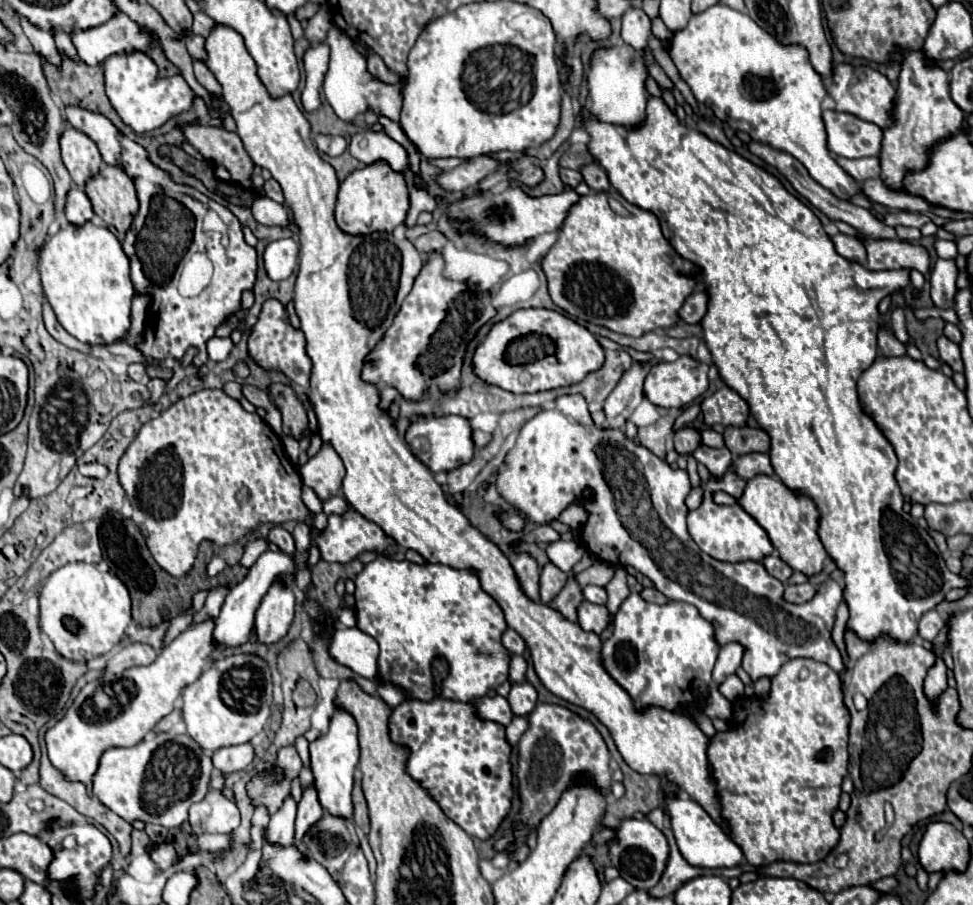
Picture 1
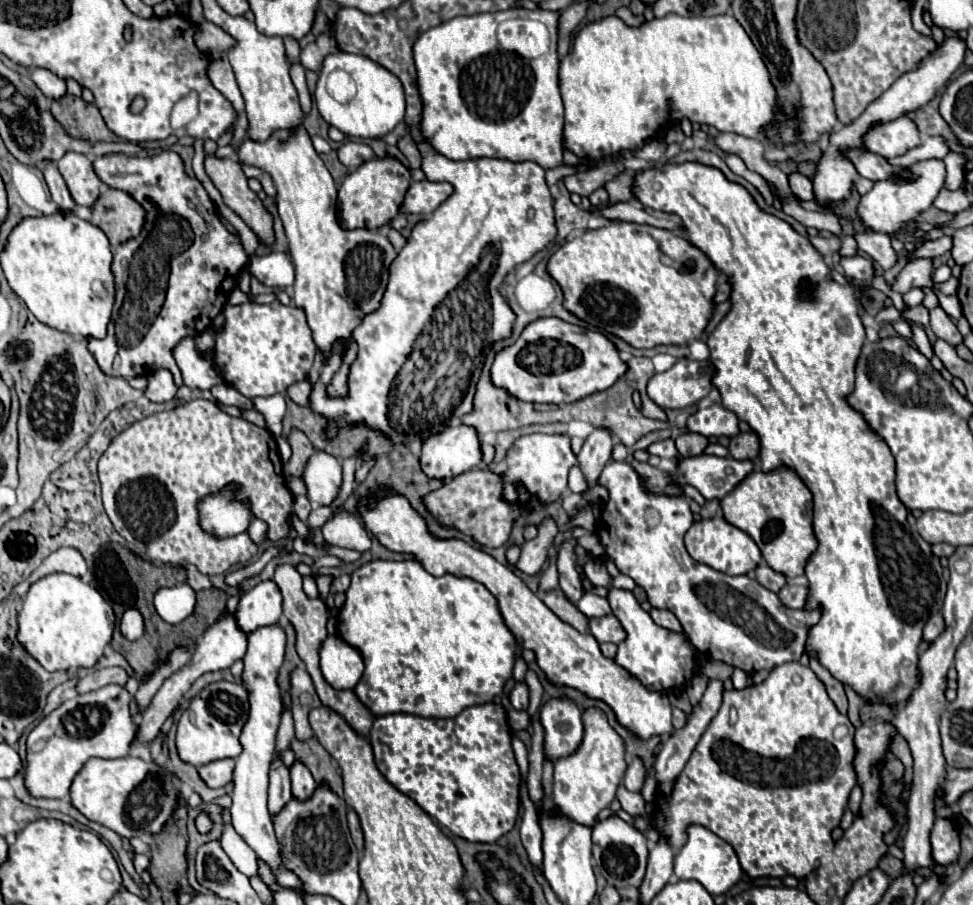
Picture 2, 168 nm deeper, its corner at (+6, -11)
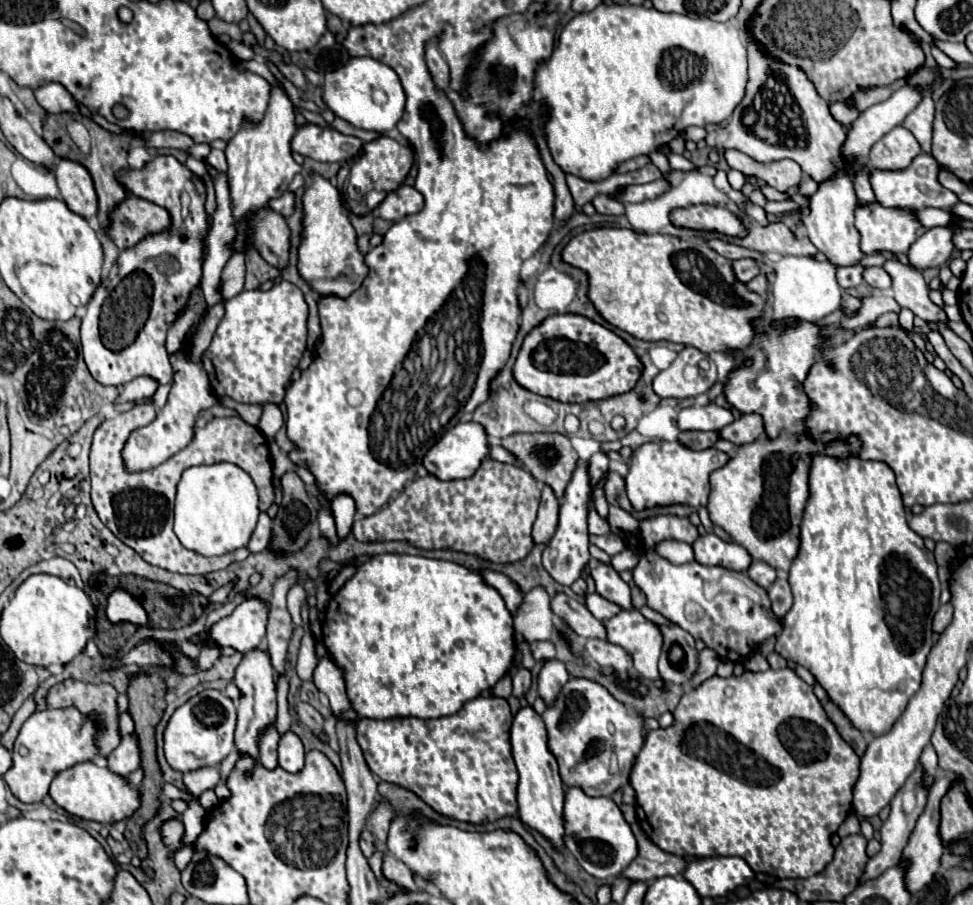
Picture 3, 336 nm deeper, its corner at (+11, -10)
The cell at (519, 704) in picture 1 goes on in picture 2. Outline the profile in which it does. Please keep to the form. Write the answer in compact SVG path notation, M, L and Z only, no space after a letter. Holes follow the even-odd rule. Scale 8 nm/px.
M517 682L515 688L509 694L509 700L511 700L511 706L515 710L525 710L527 704L529 704L529 690L527 690L527 686L523 682Z

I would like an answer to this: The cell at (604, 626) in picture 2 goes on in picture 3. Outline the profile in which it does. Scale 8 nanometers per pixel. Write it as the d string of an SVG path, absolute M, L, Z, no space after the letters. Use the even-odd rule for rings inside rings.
M638 609L620 611L620 615L604 621L608 641L624 647L634 659L634 669L646 679L662 687L662 679L656 675L658 657L662 649L662 631L656 623L648 621Z

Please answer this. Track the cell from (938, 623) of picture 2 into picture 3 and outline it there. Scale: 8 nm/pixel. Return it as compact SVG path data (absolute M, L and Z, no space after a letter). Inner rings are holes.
M946 603L946 605L942 605L942 607L938 609L938 613L934 615L932 629L934 629L936 633L942 633L942 631L950 625L950 621L952 621L952 603Z

